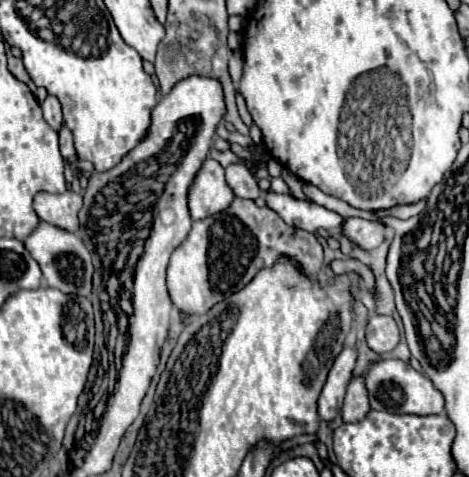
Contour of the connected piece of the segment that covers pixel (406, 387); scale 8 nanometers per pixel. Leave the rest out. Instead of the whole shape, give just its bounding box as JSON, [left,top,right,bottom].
[366,360,444,416]

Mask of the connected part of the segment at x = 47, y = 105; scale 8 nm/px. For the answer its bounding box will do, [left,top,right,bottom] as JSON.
[42,96,62,130]

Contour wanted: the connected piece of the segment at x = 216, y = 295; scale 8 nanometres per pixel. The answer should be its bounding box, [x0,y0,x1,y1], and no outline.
[168,198,322,316]

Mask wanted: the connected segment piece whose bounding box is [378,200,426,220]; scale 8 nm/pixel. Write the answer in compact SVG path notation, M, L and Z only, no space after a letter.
M420 200L418 204L398 206L398 208L392 208L392 210L388 210L388 212L382 212L382 214L378 214L378 216L386 216L386 214L388 214L388 216L394 216L394 218L400 218L400 220L408 220L408 218L420 214L424 208L426 208L426 200Z

